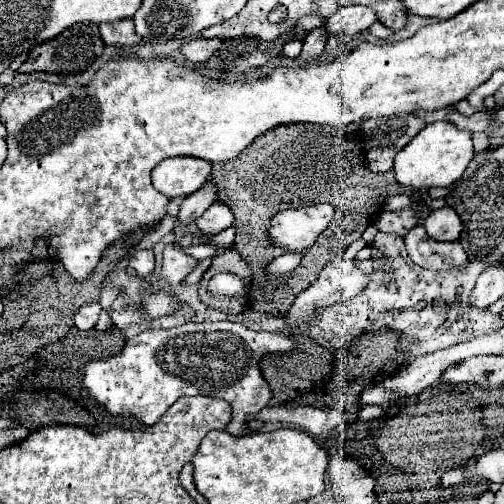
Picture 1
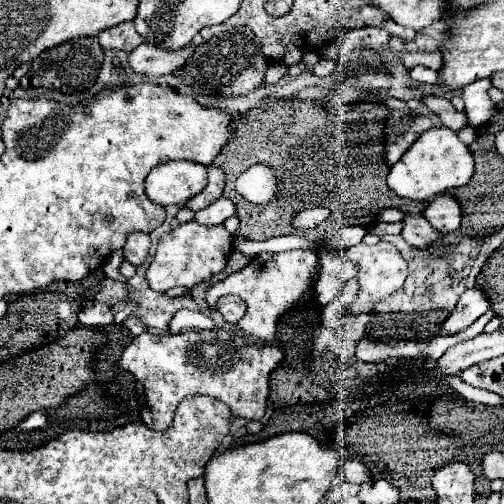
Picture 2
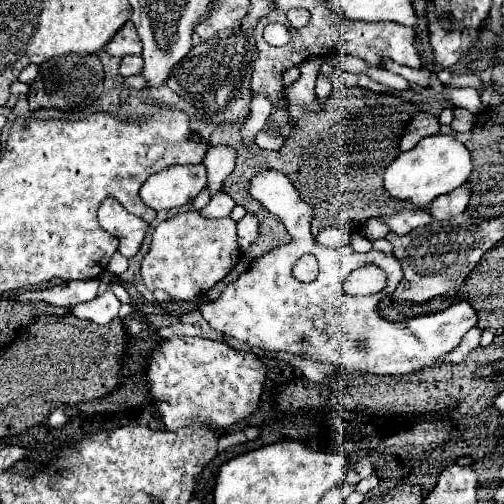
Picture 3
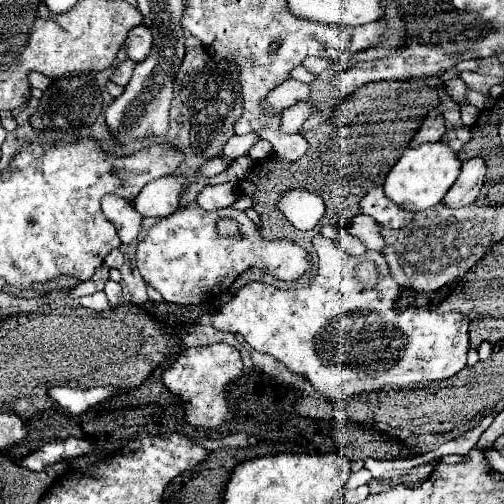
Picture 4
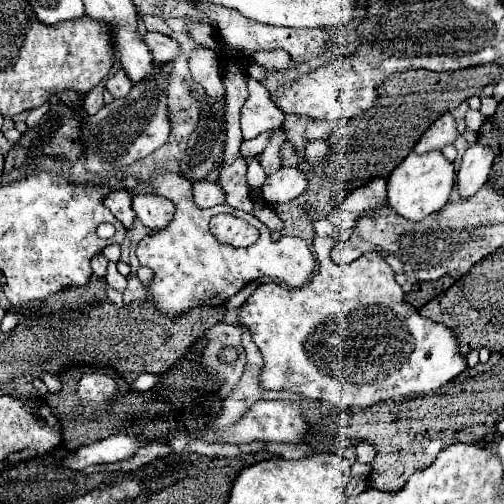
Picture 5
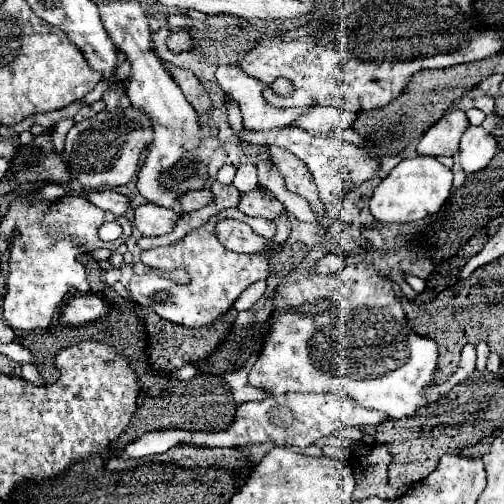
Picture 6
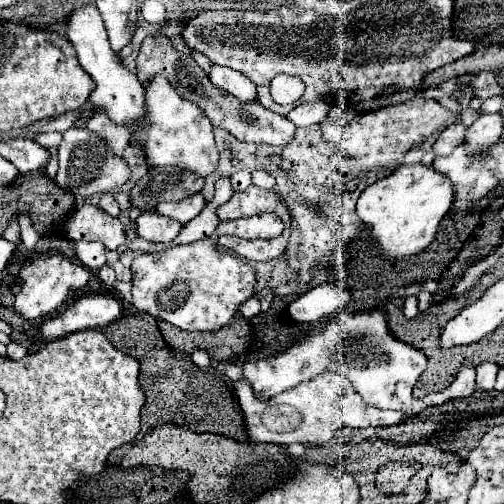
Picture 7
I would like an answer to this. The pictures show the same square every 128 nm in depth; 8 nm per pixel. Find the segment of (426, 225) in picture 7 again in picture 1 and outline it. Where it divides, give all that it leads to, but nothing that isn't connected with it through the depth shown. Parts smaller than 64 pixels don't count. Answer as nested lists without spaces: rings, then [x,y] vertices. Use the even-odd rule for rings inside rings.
[[[432,122],[426,124],[422,132],[418,132],[404,148],[396,154],[394,172],[396,180],[402,186],[410,188],[422,188],[422,186],[450,186],[454,184],[474,158],[472,148],[472,134],[466,130],[458,130],[452,122]]]

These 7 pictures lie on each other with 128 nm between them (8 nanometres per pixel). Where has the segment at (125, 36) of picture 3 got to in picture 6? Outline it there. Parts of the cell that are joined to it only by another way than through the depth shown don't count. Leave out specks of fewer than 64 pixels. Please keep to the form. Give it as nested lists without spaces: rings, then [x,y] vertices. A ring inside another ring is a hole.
[[[180,30],[180,32],[174,32],[166,38],[166,46],[172,52],[186,52],[186,50],[196,46],[196,38],[192,38],[188,32]]]

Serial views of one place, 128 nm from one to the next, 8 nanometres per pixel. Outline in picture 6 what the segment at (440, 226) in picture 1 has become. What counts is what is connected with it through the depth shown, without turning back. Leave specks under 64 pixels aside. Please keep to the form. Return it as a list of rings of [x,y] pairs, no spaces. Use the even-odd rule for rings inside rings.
[[[468,126],[460,140],[460,164],[466,174],[484,170],[498,152],[496,140],[482,126]]]

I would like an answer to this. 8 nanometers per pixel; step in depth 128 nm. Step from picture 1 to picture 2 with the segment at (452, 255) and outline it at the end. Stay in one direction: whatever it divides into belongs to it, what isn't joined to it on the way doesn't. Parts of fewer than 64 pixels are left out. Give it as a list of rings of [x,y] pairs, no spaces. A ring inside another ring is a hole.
[[[410,214],[404,218],[404,230],[402,230],[404,240],[418,248],[418,250],[426,250],[430,248],[434,242],[440,240],[440,232],[432,230],[428,220],[424,220],[422,214]]]

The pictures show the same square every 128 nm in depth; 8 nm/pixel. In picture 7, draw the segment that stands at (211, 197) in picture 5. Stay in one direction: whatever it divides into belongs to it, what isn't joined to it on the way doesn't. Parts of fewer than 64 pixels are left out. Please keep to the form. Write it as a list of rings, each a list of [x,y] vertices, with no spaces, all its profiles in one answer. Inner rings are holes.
[[[198,192],[184,200],[178,200],[178,202],[162,202],[156,206],[156,212],[160,212],[162,216],[168,216],[168,218],[174,218],[180,224],[186,224],[194,216],[198,216],[202,212],[202,208],[204,208],[204,196]]]

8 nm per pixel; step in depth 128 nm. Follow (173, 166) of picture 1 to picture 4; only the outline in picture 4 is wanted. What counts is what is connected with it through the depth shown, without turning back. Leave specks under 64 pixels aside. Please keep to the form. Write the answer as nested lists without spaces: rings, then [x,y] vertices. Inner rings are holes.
[[[212,158],[212,160],[206,160],[206,162],[198,168],[198,174],[204,176],[204,178],[210,178],[210,176],[220,174],[220,172],[226,170],[228,166],[230,166],[230,164],[224,162],[224,160],[220,160],[220,158]],[[164,176],[142,188],[136,196],[136,210],[142,216],[162,218],[180,208],[180,196],[188,188],[190,180],[184,176]]]

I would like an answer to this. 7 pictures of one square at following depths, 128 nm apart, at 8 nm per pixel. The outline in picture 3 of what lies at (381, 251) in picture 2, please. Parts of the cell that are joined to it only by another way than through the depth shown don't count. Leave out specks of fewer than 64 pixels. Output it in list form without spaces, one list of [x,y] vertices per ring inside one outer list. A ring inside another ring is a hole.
[[[262,170],[252,176],[248,182],[248,194],[284,222],[292,241],[254,260],[246,272],[242,272],[222,290],[218,300],[206,302],[200,308],[202,316],[214,330],[248,342],[254,348],[284,350],[304,356],[310,352],[310,356],[332,362],[346,372],[378,372],[386,376],[408,374],[442,362],[444,354],[456,348],[462,336],[476,324],[476,310],[464,300],[456,302],[444,312],[416,316],[398,324],[384,320],[376,306],[382,298],[390,296],[404,278],[400,260],[394,254],[384,254],[374,248],[366,254],[358,254],[350,246],[338,250],[314,246],[310,232],[312,208],[298,196],[292,182],[278,170]],[[302,254],[316,256],[320,266],[316,280],[308,284],[290,274],[292,266]],[[366,264],[374,264],[386,272],[384,290],[370,296],[346,294],[342,290],[342,280]],[[368,352],[378,352],[378,370],[366,362],[366,358],[372,356]]]

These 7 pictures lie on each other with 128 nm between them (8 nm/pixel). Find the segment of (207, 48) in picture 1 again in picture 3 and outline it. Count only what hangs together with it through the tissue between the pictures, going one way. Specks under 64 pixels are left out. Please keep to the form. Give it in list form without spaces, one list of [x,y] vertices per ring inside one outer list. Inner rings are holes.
[[[124,56],[124,58],[122,58],[122,64],[120,64],[120,74],[122,74],[122,76],[140,74],[142,68],[144,68],[142,56]]]

